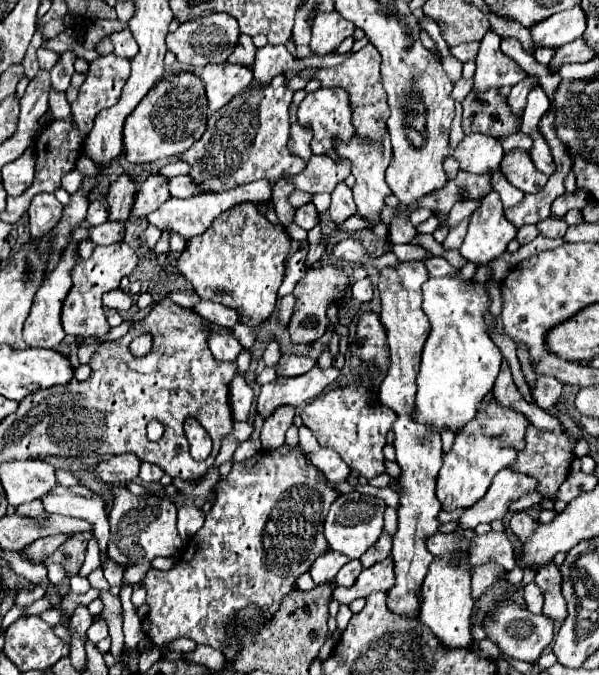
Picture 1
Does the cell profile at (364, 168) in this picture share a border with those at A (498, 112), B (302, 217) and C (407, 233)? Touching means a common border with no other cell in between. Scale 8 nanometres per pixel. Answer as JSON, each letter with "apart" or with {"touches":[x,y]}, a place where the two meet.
{"A":"apart","B":"apart","C":{"touches":[388,234]}}

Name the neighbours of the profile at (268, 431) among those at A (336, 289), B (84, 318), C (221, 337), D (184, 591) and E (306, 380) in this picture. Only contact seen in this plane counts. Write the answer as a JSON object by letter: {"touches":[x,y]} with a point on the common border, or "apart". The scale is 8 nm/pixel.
{"A":"apart","B":"apart","C":"apart","D":{"touches":[273,449]},"E":{"touches":[281,406]}}

